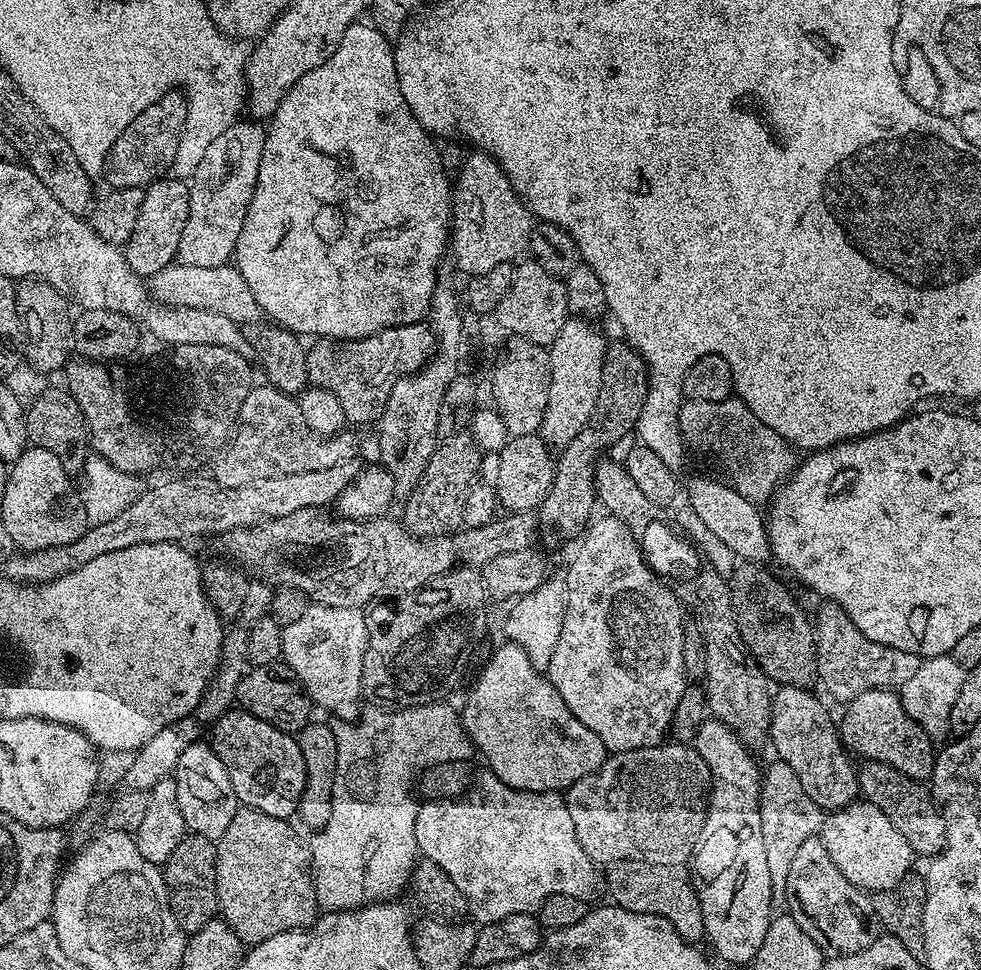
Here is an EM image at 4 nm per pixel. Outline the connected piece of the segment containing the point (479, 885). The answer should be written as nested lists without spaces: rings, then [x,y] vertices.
[[[491,770],[485,771],[485,776],[477,775],[472,787],[455,800],[429,800],[421,803],[416,809],[414,834],[419,855],[425,860],[442,866],[442,870],[446,870],[446,874],[450,874],[450,882],[454,882],[454,886],[458,886],[458,890],[462,890],[462,894],[466,898],[471,919],[480,926],[493,924],[502,918],[510,918],[510,914],[535,913],[539,909],[540,903],[554,894],[587,897],[592,883],[596,880],[595,870],[597,871],[597,869],[594,867],[594,862],[582,850],[582,844],[578,842],[578,834],[574,834],[574,822],[570,819],[567,799],[560,792],[527,792],[511,788],[506,786],[506,782],[502,782]]]

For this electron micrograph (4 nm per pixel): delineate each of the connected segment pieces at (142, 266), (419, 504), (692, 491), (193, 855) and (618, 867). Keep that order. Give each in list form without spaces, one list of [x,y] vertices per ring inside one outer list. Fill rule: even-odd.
[[[161,178],[144,189],[142,210],[138,210],[138,223],[134,225],[134,234],[130,234],[127,244],[123,245],[124,256],[130,262],[130,268],[141,278],[151,278],[162,271],[167,264],[177,259],[178,242],[182,242],[182,230],[186,226],[186,218],[190,214],[189,185],[180,180]]]
[[[471,435],[449,436],[437,443],[434,454],[424,471],[419,485],[420,496],[412,496],[404,508],[402,523],[413,536],[431,538],[446,536],[464,528],[466,494],[470,494],[473,484],[477,483],[476,471],[480,468],[482,452],[476,446]]]
[[[704,476],[694,477],[688,484],[688,504],[690,512],[697,515],[710,534],[724,542],[736,558],[758,565],[763,565],[764,559],[769,559],[768,529],[761,509],[742,498],[742,494],[738,494],[727,483],[711,484]]]
[[[186,834],[174,854],[162,865],[164,881],[168,887],[168,901],[174,918],[185,934],[202,930],[206,922],[217,919],[220,903],[216,889],[216,845],[205,836]]]
[[[614,860],[607,865],[606,872],[608,872],[608,892],[612,895],[610,900],[613,905],[628,911],[636,911],[638,914],[654,914],[658,918],[666,918],[666,922],[674,926],[674,930],[681,935],[681,938],[689,942],[700,942],[705,939],[702,910],[687,867],[658,866],[641,860]]]

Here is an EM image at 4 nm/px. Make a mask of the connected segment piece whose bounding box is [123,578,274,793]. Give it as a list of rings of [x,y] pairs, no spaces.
[[[259,578],[250,581],[245,601],[240,608],[239,614],[231,621],[231,626],[226,630],[226,635],[220,641],[220,667],[216,669],[216,675],[212,678],[212,683],[204,691],[204,697],[196,707],[194,715],[183,716],[178,722],[158,730],[150,742],[146,742],[141,748],[136,749],[136,757],[130,774],[126,774],[123,787],[133,792],[147,793],[148,789],[162,782],[162,778],[172,776],[178,766],[178,758],[182,758],[182,753],[192,744],[201,739],[200,724],[196,719],[200,719],[207,726],[215,725],[216,721],[229,711],[237,703],[236,691],[240,685],[240,680],[252,669],[249,658],[250,631],[254,628],[254,623],[260,621],[268,614],[272,604],[273,587],[267,581]]]

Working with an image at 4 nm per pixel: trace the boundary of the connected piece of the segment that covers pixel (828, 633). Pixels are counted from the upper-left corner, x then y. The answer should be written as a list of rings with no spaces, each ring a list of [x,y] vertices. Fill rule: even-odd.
[[[824,600],[814,612],[816,638],[816,675],[819,683],[836,700],[847,702],[866,694],[866,690],[898,690],[918,670],[921,657],[906,654],[906,650],[894,650],[882,646],[882,642],[870,642],[840,606],[833,600]]]

